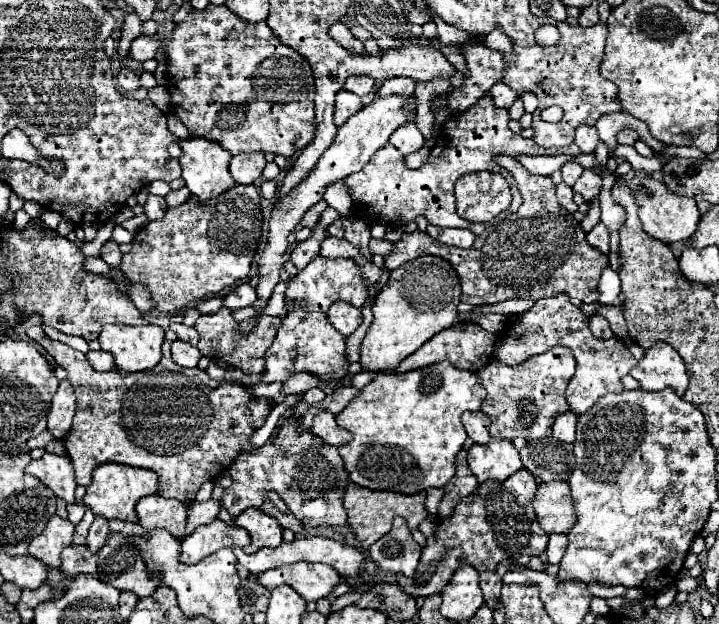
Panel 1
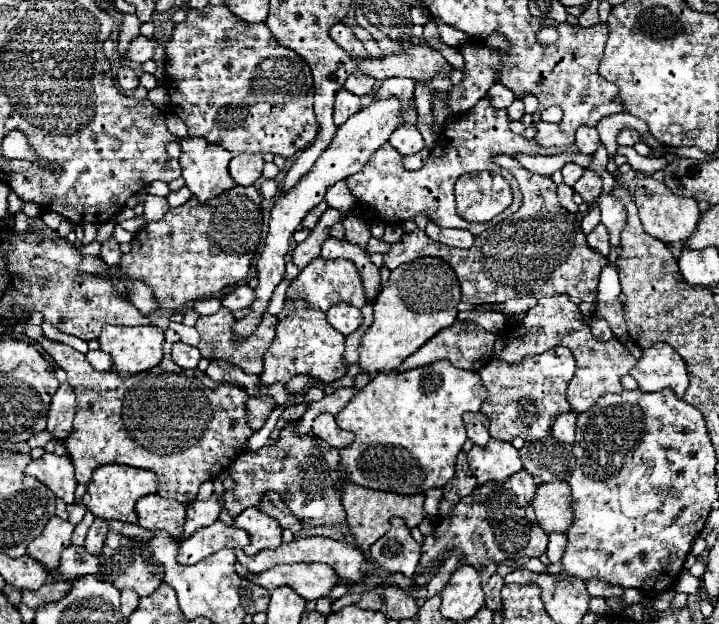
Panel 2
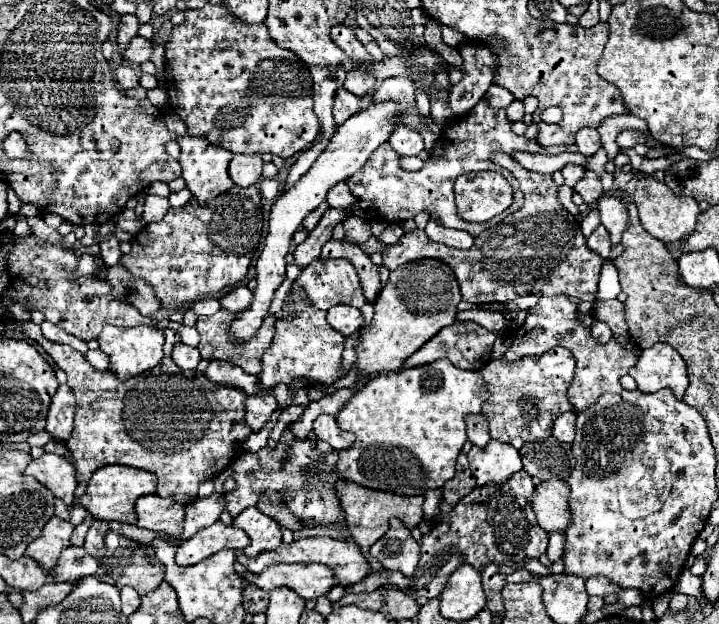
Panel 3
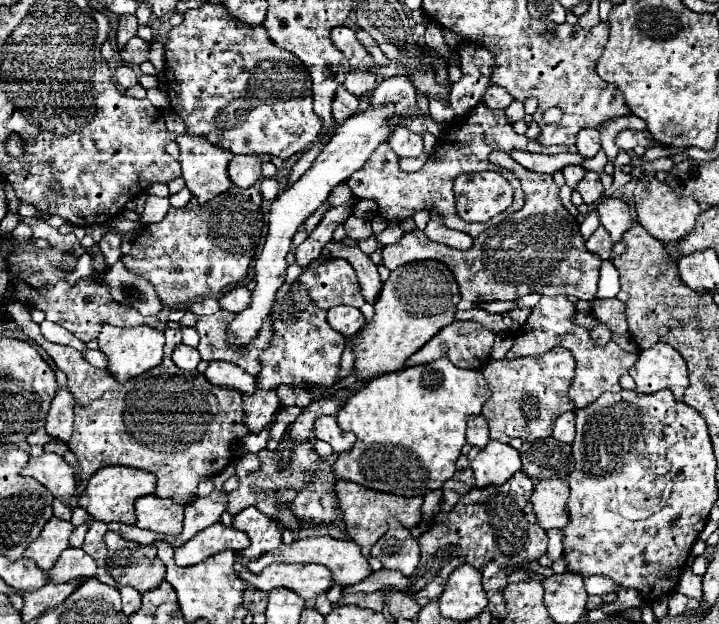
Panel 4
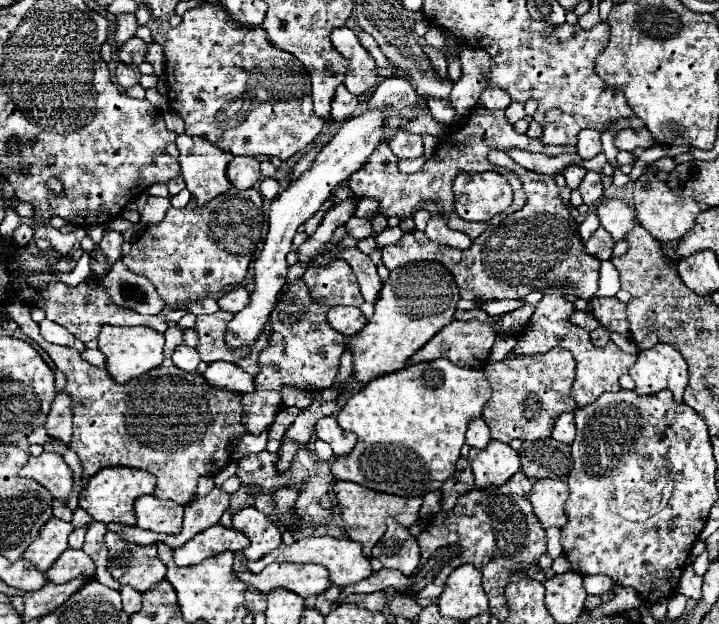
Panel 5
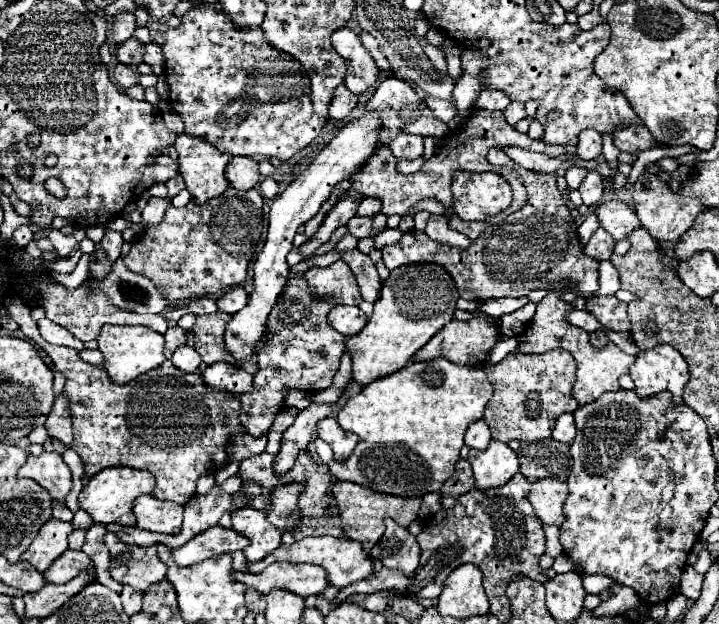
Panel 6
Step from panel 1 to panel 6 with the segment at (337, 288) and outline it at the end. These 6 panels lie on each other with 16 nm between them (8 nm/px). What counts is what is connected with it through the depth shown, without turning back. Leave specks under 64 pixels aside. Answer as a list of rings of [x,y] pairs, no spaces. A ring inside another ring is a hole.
[[[338,260],[328,268],[310,268],[304,278],[308,280],[314,296],[320,296],[320,300],[354,306],[362,302],[356,278],[344,260]]]

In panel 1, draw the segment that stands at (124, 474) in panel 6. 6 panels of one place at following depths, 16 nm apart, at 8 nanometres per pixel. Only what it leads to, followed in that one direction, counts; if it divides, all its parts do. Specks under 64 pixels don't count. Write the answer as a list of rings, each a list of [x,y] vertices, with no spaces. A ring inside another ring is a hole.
[[[102,464],[100,468],[96,468],[90,486],[86,488],[84,494],[84,506],[88,506],[96,516],[102,516],[106,520],[126,520],[126,522],[136,522],[136,502],[142,496],[150,496],[156,494],[158,488],[158,480],[154,472],[148,472],[144,468],[132,468],[126,464]]]

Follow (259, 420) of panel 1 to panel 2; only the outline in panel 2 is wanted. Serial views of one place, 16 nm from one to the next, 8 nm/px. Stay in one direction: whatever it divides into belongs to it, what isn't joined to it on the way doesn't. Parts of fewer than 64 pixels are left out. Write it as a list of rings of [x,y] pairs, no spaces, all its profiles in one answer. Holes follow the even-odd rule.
[[[250,396],[248,398],[248,424],[252,424],[254,432],[264,426],[264,422],[270,418],[276,406],[278,404],[272,396]]]

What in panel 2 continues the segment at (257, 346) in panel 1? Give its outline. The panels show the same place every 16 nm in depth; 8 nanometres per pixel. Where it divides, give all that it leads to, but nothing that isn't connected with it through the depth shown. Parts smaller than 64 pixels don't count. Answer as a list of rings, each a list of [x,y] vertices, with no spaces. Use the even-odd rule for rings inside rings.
[[[220,308],[216,314],[212,316],[200,316],[196,322],[196,330],[200,332],[200,344],[198,350],[202,354],[202,358],[208,360],[226,360],[234,366],[240,366],[247,374],[261,374],[263,370],[263,355],[266,348],[272,344],[274,332],[276,332],[276,316],[264,316],[262,324],[256,328],[256,332],[248,338],[248,340],[232,340],[232,324],[234,324],[234,314],[228,312],[226,308]]]

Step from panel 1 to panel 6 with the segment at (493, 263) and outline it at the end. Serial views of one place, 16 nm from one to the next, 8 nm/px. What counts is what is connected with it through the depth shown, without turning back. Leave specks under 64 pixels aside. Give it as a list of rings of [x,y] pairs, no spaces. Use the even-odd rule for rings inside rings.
[[[494,148],[492,162],[506,164],[518,170],[528,190],[528,204],[520,212],[506,216],[500,224],[486,228],[482,236],[474,240],[466,250],[438,244],[424,232],[410,230],[396,244],[382,248],[382,260],[386,268],[394,270],[398,266],[416,262],[440,264],[456,282],[460,296],[474,302],[502,296],[526,296],[528,292],[538,288],[550,290],[564,278],[574,282],[572,286],[580,290],[580,296],[594,296],[598,290],[598,260],[588,258],[578,242],[576,224],[556,188],[556,174],[526,170],[512,162],[500,148]]]

